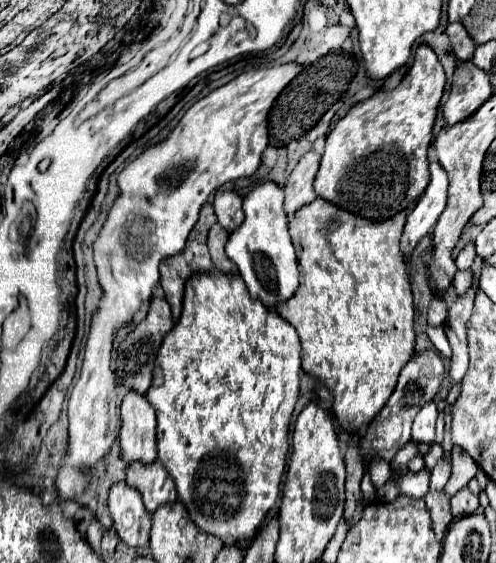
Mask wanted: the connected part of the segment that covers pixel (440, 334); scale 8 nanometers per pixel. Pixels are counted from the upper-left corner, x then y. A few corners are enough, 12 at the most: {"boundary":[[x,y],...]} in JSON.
{"boundary":[[427,327],[427,335],[441,357],[451,357],[443,327]]}

